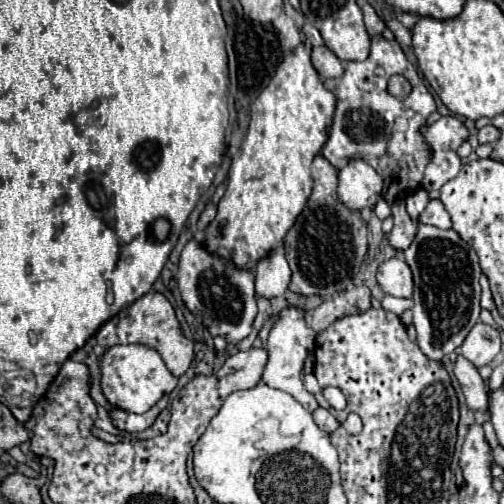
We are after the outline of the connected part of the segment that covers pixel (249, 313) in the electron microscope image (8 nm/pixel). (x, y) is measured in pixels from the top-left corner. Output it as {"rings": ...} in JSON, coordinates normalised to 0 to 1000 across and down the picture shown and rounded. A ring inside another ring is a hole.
{"rings":[[[375,478],[355,514],[351,565],[371,613],[415,653],[423,669],[442,669],[450,681],[474,681],[498,661],[510,625],[506,546],[494,534],[470,534],[446,514],[411,502],[399,478]]]}

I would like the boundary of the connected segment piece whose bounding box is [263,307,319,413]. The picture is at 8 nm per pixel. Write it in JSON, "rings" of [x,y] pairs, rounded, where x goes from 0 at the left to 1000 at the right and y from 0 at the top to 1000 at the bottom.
{"rings":[[[562,613],[554,621],[554,633],[546,637],[534,673],[530,673],[530,696],[534,696],[534,720],[522,736],[522,756],[542,768],[542,772],[558,772],[573,784],[581,784],[613,819],[621,819],[633,804],[625,796],[625,788],[601,768],[597,756],[597,736],[601,736],[601,720],[609,708],[609,688],[621,688],[625,681],[625,657],[617,649],[609,649],[601,621],[593,613]]]}

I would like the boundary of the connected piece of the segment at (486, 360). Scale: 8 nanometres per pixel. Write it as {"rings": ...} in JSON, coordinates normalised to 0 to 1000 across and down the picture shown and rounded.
{"rings":[[[954,637],[931,657],[919,685],[911,688],[911,700],[927,716],[935,716],[946,732],[958,724],[970,724],[990,696],[994,696],[990,657],[982,649],[954,641]]]}

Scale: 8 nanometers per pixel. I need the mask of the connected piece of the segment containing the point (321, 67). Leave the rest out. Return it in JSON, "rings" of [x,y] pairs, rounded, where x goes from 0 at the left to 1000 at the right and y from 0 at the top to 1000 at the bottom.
{"rings":[[[645,89],[621,93],[617,125],[621,125],[621,133],[625,133],[625,141],[633,145],[637,157],[677,153],[677,149],[681,149],[681,125],[677,125],[673,113],[669,113],[661,101],[653,101]]]}

